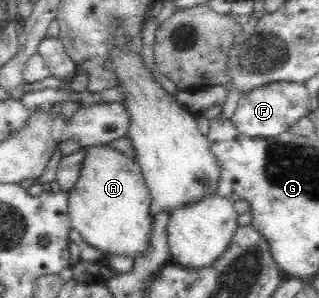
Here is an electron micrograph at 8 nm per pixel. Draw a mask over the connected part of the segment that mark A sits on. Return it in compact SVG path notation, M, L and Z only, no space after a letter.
M110 145L88 147L85 150L80 176L73 188L68 191L67 205L71 228L77 230L86 243L105 254L104 262L107 261L107 253L138 258L148 250L150 242L149 232L153 219L149 213L150 201L150 189L146 186L137 160L126 157L124 153Z

